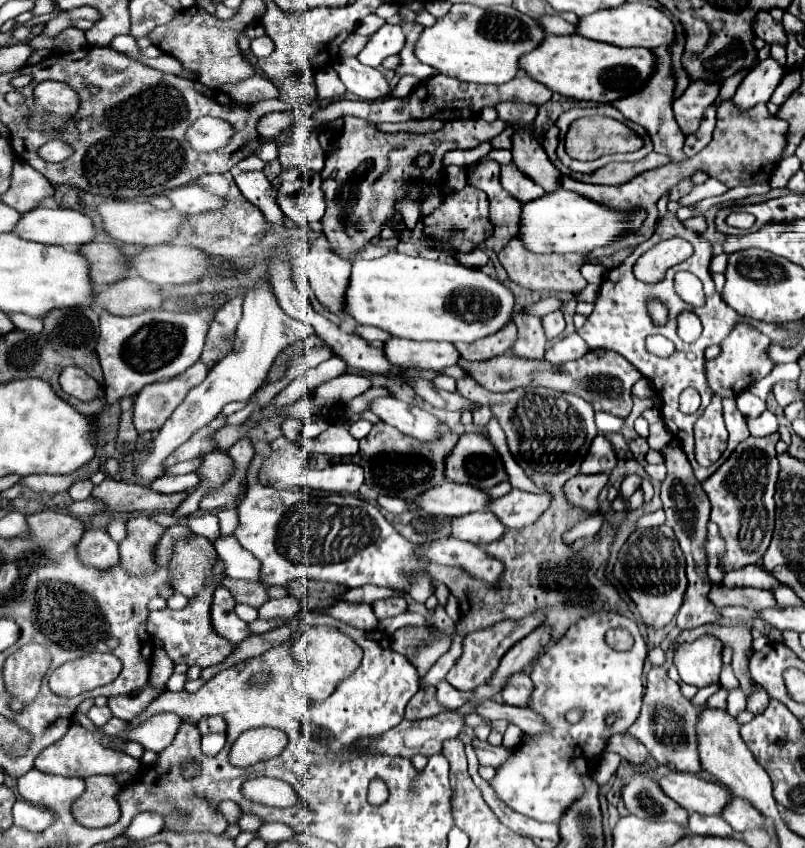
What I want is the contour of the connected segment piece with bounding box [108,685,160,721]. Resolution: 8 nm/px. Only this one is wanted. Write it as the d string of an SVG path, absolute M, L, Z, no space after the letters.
M148 685L146 689L142 689L136 695L126 695L126 697L108 697L108 707L112 711L114 717L124 719L124 721L132 721L136 715L140 715L148 703L152 703L160 693Z

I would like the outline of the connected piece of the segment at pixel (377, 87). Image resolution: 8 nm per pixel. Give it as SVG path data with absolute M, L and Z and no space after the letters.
M356 59L336 61L334 71L346 85L346 91L356 95L360 101L376 101L386 99L390 93L390 85L378 69L366 67Z

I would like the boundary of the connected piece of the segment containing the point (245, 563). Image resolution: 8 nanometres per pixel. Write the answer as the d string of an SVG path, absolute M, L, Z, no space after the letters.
M230 535L230 537L220 537L214 541L214 547L220 555L220 559L226 565L226 575L230 579L248 579L248 581L258 581L260 573L260 563L252 559L252 553L244 551L240 543Z

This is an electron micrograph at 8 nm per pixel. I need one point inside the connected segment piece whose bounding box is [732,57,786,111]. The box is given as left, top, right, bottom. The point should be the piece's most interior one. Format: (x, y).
(757, 86)

